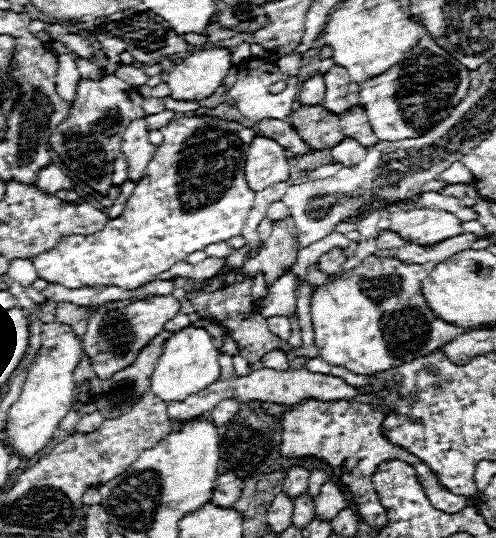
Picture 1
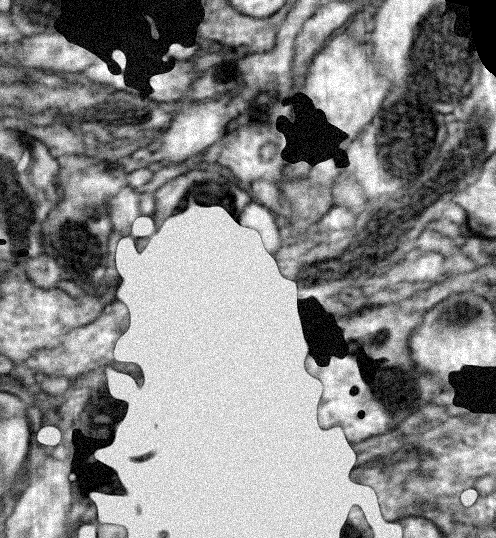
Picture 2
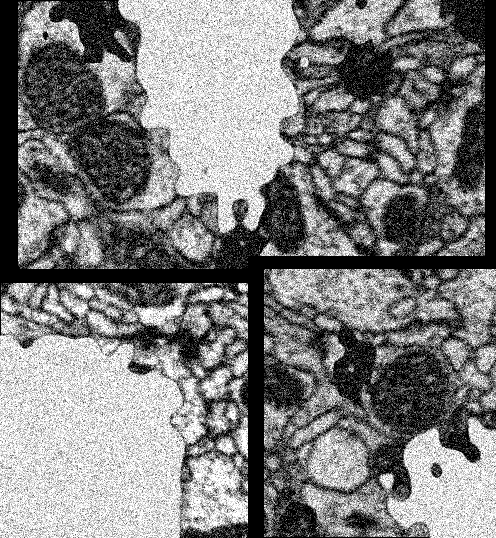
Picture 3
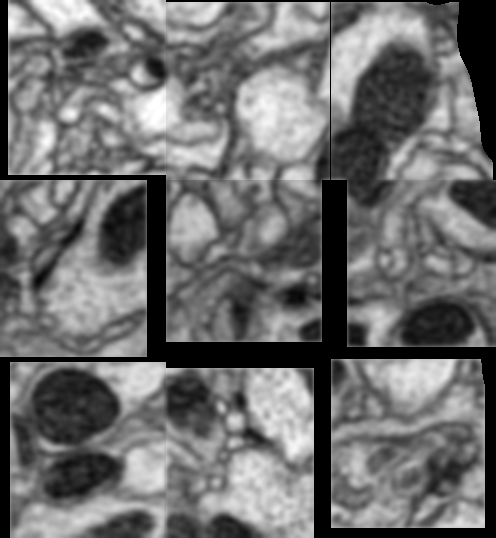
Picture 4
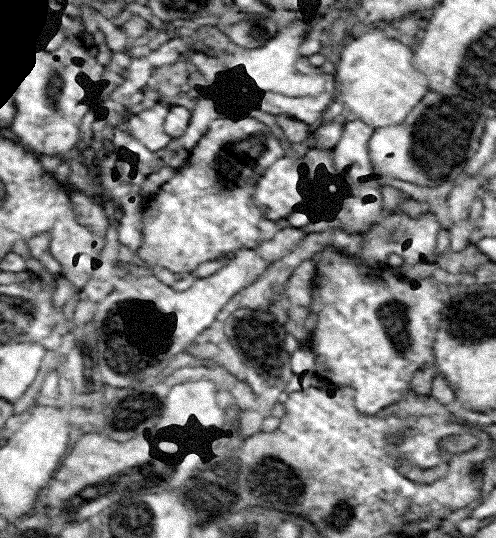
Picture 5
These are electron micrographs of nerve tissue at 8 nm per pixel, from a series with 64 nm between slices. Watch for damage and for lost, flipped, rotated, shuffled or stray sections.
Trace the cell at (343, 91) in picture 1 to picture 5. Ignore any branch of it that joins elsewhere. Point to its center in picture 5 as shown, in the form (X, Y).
(350, 158)

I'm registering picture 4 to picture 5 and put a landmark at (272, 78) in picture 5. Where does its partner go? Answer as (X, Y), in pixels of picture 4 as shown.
(166, 125)

